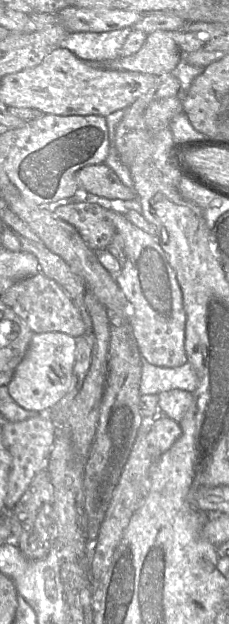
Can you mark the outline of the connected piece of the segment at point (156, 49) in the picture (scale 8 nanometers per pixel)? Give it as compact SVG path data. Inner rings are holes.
M157 30L149 34L142 48L135 54L104 62L110 70L130 71L159 76L174 73L184 53L172 37L173 31Z

